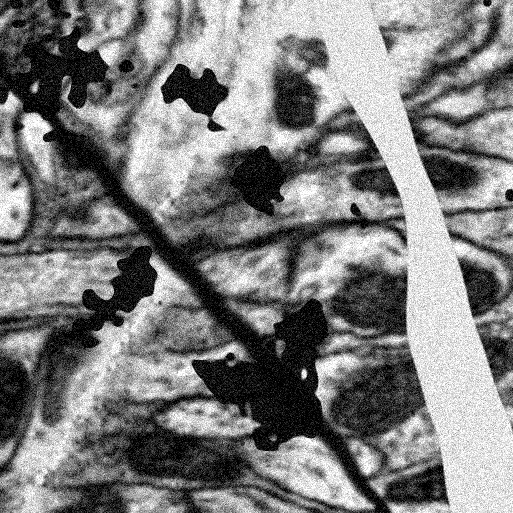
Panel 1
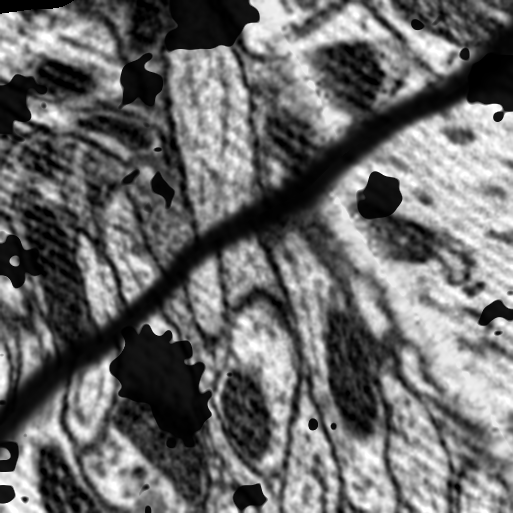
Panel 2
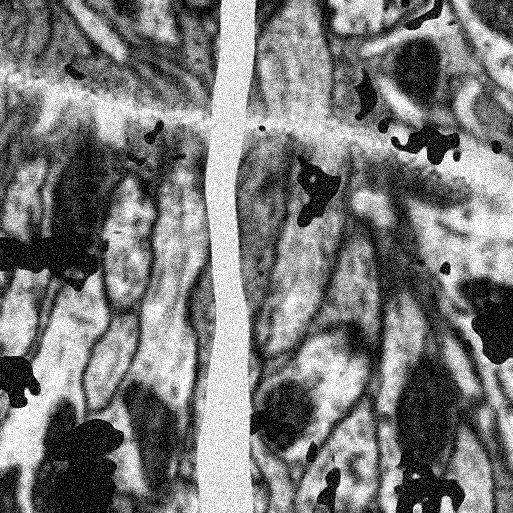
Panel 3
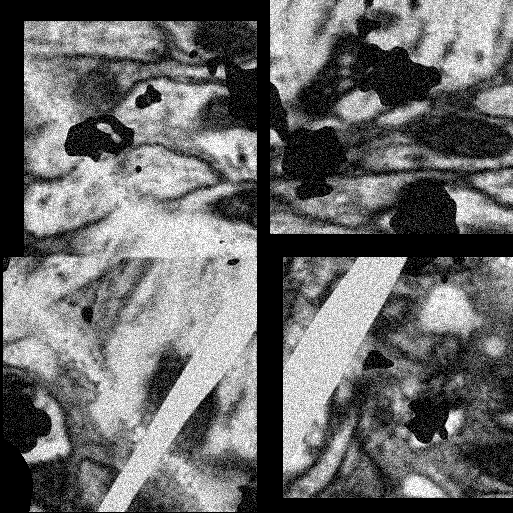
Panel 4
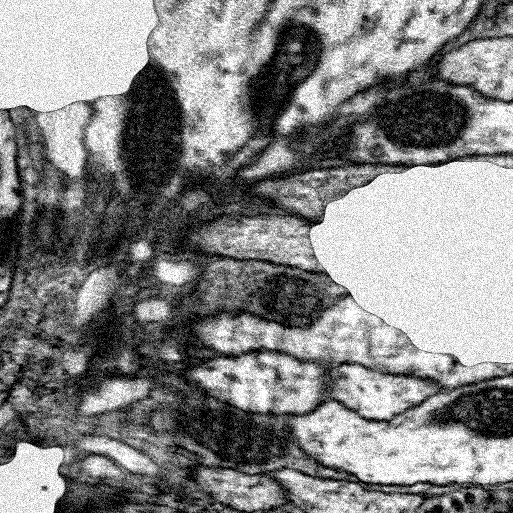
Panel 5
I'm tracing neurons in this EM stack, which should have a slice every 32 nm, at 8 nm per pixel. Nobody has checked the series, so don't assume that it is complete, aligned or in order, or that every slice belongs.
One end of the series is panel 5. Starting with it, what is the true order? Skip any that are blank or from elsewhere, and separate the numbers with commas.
5, 4, 3, 2, 1

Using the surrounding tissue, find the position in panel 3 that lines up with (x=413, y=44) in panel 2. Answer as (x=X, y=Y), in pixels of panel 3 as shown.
(x=473, y=42)

